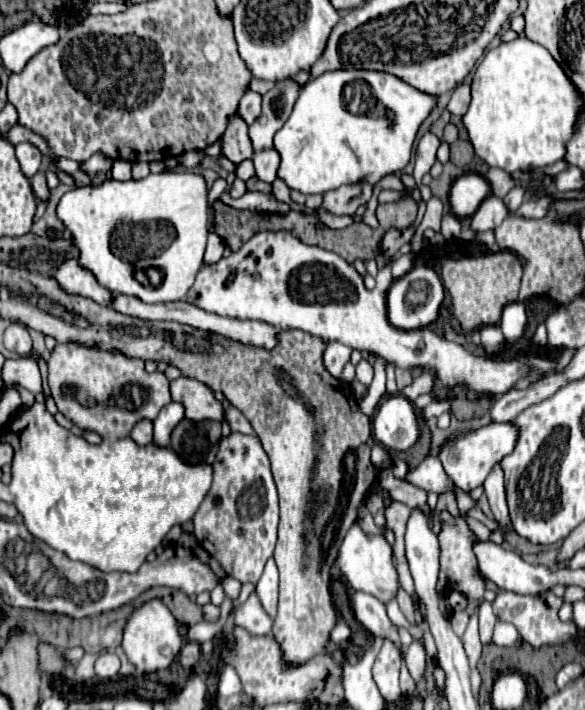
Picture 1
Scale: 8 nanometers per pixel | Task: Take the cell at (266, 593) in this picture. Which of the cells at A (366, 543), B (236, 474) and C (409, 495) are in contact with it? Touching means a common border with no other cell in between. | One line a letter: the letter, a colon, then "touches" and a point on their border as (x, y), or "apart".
A: apart
B: touches (263, 570)
C: apart

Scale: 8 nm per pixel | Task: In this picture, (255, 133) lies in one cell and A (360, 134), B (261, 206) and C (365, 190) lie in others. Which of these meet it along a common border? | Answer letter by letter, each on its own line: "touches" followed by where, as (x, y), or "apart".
A: touches (286, 120)
B: apart
C: apart

